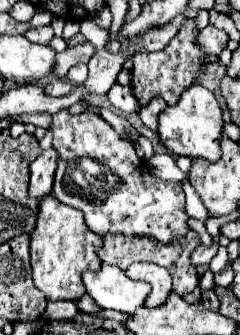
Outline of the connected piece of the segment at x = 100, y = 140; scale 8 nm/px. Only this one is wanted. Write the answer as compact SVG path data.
M67 110L57 112L57 114L53 114L51 130L53 130L51 148L55 148L55 150L57 150L57 156L59 156L59 160L57 160L57 172L55 172L55 184L53 184L53 194L55 194L55 198L57 198L61 204L67 204L67 206L73 206L73 208L81 210L81 212L85 214L85 222L87 222L87 226L89 226L91 232L101 234L101 236L107 234L107 232L111 232L111 234L125 234L125 236L127 236L127 234L131 234L131 236L153 236L153 238L157 238L157 240L163 242L163 244L167 244L167 240L175 240L175 238L185 236L185 232L187 232L187 214L185 214L185 194L183 194L181 184L179 184L179 182L163 182L163 180L155 178L153 174L149 174L147 166L141 164L139 156L135 154L135 146L133 146L131 140L121 138L107 122L103 122L103 120L101 120L97 114L93 114L93 112L83 112L83 114L77 114L77 116L69 114Z

